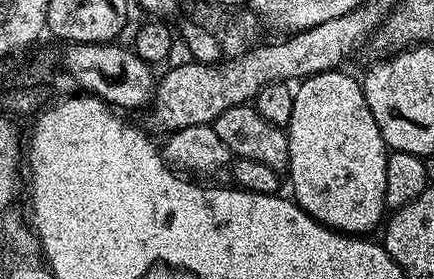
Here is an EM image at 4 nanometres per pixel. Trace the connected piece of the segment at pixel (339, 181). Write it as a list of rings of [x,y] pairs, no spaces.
[[[332,70],[302,81],[294,89],[294,93],[293,114],[285,125],[291,159],[287,164],[287,172],[291,176],[290,195],[299,207],[326,228],[333,228],[344,234],[371,234],[385,220],[383,199],[389,149],[369,110],[369,102],[365,102],[362,83],[346,76],[343,70]]]

